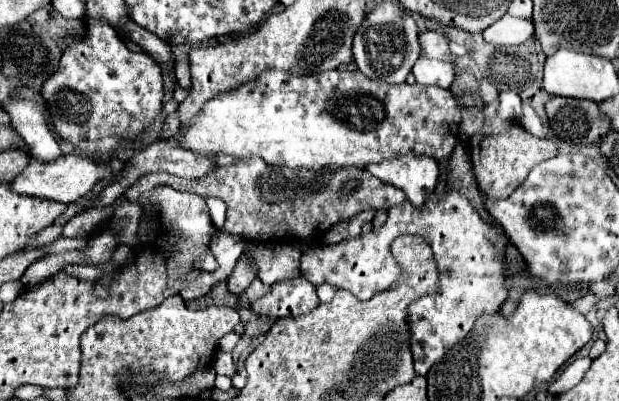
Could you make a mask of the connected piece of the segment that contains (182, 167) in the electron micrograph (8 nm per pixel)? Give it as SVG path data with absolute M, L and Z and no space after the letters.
M171 137L169 141L155 141L155 143L151 143L149 147L137 151L137 153L133 155L133 159L125 165L125 177L123 177L121 181L117 181L117 183L107 185L105 191L103 191L95 201L89 203L89 207L93 207L95 203L99 203L101 207L111 205L127 187L131 187L131 185L137 181L137 177L141 177L141 175L145 175L145 173L153 173L153 171L165 171L165 173L169 173L169 175L183 177L183 179L203 179L207 173L211 173L211 171L217 167L215 161L217 161L217 155L197 155L197 153L191 153L189 149L181 147L179 141L177 141L177 137Z

